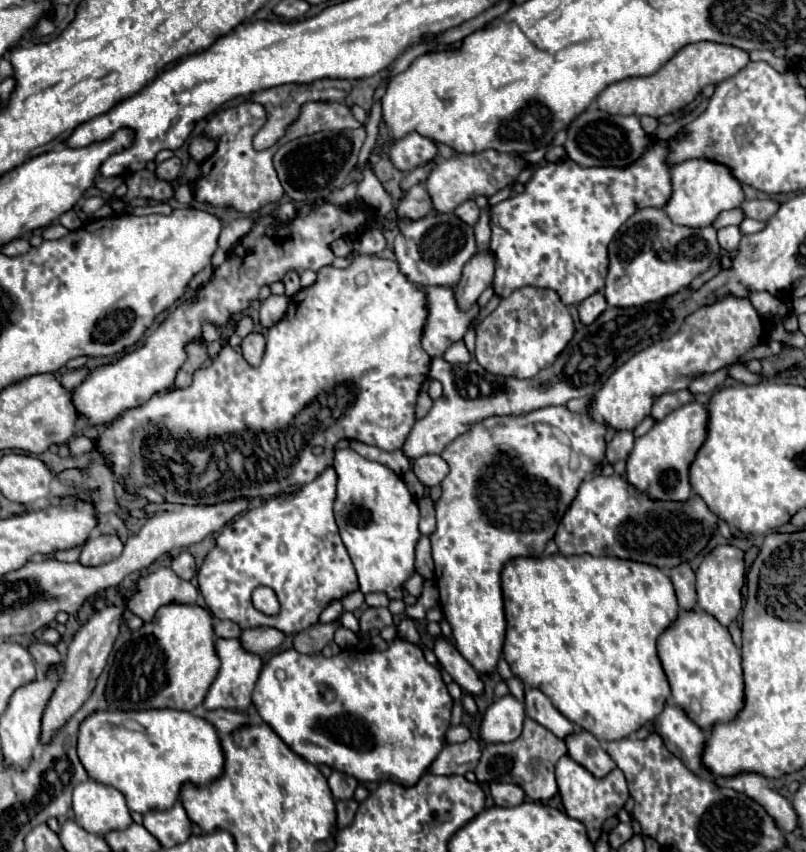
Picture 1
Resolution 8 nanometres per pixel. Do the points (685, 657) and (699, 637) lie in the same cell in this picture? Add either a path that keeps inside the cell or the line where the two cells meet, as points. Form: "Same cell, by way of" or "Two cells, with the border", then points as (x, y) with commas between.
Same cell, by way of (695, 647)

